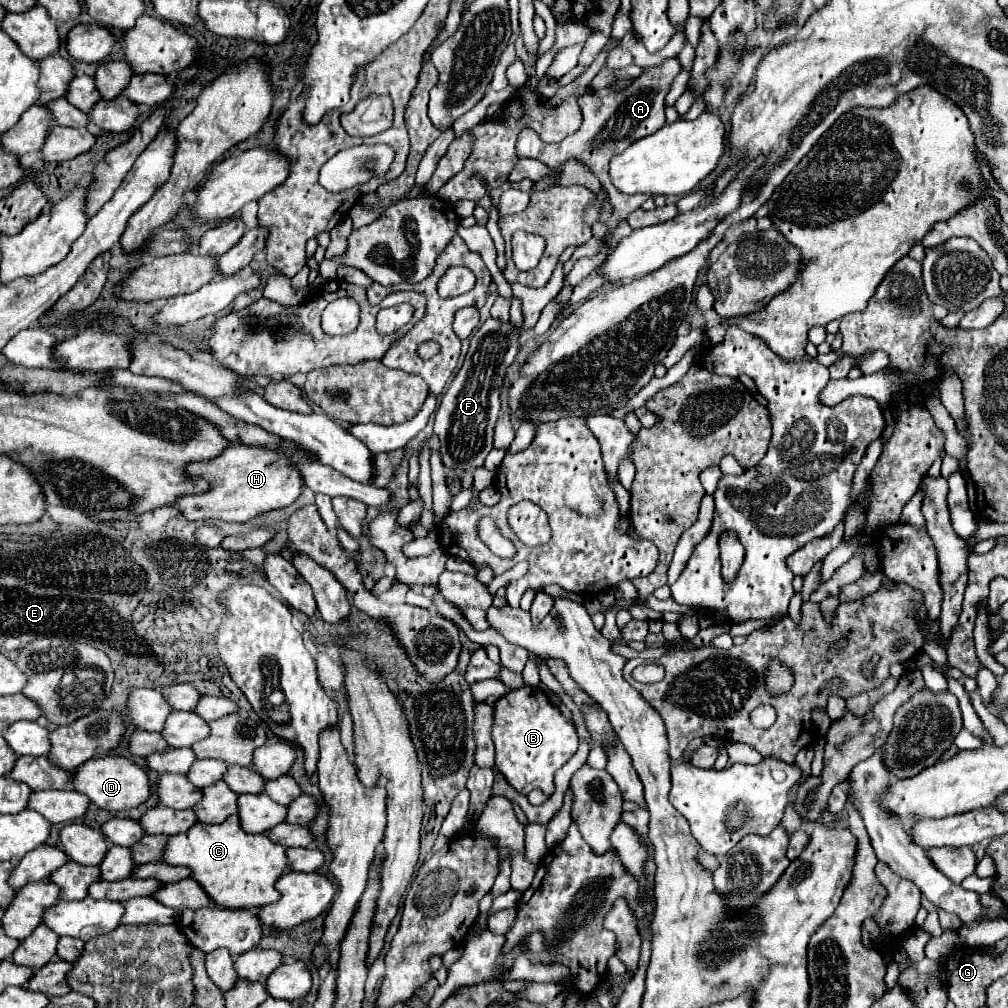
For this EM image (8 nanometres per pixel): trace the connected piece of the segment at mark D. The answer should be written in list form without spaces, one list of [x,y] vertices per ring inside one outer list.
[[[106,755],[102,759],[88,759],[88,763],[82,763],[72,773],[70,785],[74,791],[80,791],[82,795],[86,795],[92,805],[106,811],[124,811],[124,809],[138,807],[152,793],[146,771],[136,763],[132,763],[130,759],[116,757],[116,755]]]

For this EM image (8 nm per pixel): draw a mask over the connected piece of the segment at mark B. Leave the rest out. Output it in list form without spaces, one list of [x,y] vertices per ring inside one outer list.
[[[528,685],[514,689],[496,701],[492,741],[496,747],[496,767],[520,795],[528,795],[532,789],[552,795],[554,773],[568,763],[578,749],[576,729],[548,701],[544,691]]]

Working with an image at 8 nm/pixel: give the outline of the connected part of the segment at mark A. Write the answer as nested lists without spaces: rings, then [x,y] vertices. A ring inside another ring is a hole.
[[[666,59],[660,67],[646,69],[644,75],[638,77],[624,91],[602,89],[602,91],[590,91],[590,93],[580,95],[578,103],[580,103],[580,111],[582,111],[584,121],[582,121],[580,129],[574,135],[566,137],[560,143],[542,143],[540,135],[536,135],[528,127],[524,131],[520,131],[518,141],[516,141],[518,157],[532,157],[532,159],[538,159],[538,161],[546,163],[548,167],[552,167],[552,175],[546,175],[546,179],[536,181],[530,191],[518,191],[518,189],[504,191],[504,195],[500,197],[500,203],[498,203],[498,213],[506,215],[506,213],[520,213],[520,211],[524,211],[532,191],[544,191],[544,187],[558,185],[558,181],[560,181],[560,167],[564,167],[564,163],[568,159],[580,159],[588,167],[588,171],[594,177],[598,177],[598,181],[602,183],[602,187],[610,195],[610,201],[612,201],[612,207],[614,207],[614,213],[612,213],[612,217],[608,221],[608,233],[610,233],[620,219],[626,219],[628,213],[636,211],[650,195],[620,195],[620,191],[616,191],[616,187],[612,187],[612,181],[610,181],[610,175],[608,175],[608,163],[610,163],[612,155],[620,155],[620,151],[630,147],[636,139],[642,139],[644,135],[652,135],[652,131],[664,127],[664,121],[662,121],[664,97],[668,93],[668,87],[670,87],[672,79],[678,73],[680,73],[678,59]]]

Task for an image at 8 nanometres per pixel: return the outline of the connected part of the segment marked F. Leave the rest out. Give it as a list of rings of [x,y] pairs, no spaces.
[[[490,317],[476,333],[472,333],[464,365],[450,383],[436,411],[434,433],[440,439],[442,463],[448,469],[474,471],[476,467],[484,465],[486,455],[492,451],[492,433],[500,415],[500,391],[504,385],[504,375],[518,349],[518,333],[510,323],[500,323]]]

